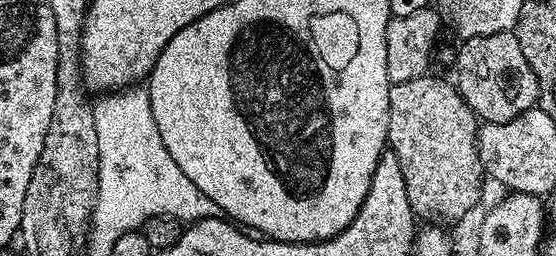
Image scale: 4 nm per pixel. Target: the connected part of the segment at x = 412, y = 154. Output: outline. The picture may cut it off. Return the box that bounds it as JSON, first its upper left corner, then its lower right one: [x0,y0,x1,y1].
[388,75,484,222]

